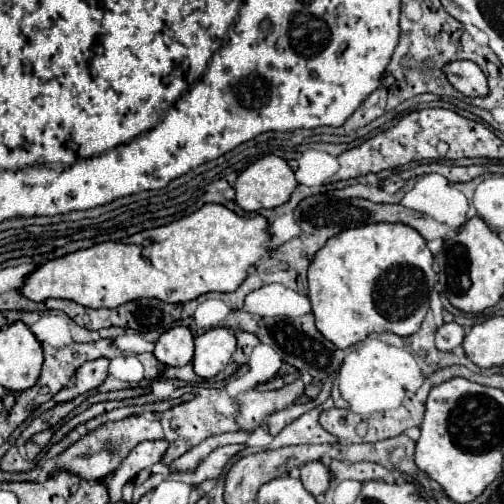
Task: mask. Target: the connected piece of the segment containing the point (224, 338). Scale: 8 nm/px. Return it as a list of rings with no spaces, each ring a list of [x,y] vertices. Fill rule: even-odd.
[[[225,327],[209,329],[207,333],[195,337],[195,355],[193,355],[193,371],[201,379],[211,379],[219,371],[223,371],[235,353],[235,337]]]

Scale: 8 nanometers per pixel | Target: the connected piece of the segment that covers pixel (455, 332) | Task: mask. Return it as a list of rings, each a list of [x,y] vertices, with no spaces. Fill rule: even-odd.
[[[445,323],[435,333],[435,345],[439,351],[453,351],[463,343],[463,337],[465,337],[465,331],[461,325]]]

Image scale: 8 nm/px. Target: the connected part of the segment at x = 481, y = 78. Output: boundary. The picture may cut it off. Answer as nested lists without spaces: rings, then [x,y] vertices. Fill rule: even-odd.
[[[455,61],[445,69],[449,83],[467,97],[485,97],[489,93],[485,73],[471,61]]]

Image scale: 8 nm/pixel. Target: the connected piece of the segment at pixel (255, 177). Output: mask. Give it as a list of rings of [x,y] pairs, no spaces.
[[[267,155],[237,177],[235,203],[249,213],[259,209],[275,209],[289,201],[295,187],[297,181],[287,161],[277,155]]]

